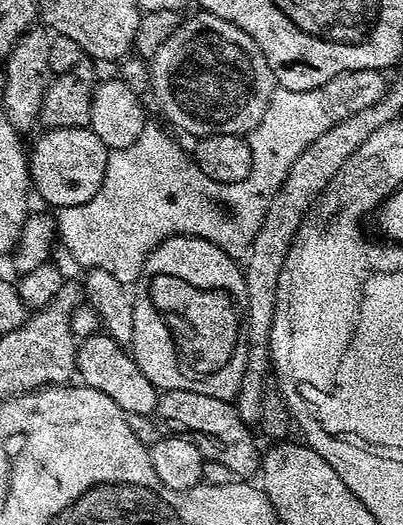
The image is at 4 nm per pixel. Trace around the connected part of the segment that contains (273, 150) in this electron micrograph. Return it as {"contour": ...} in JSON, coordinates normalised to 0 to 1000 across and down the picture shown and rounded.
{"contour":[[[687,166],[660,219],[615,259],[628,293],[620,333],[581,347],[521,341],[486,318],[469,288],[464,293],[402,242],[362,236],[323,282],[270,291],[253,358],[213,389],[146,402],[146,459],[194,505],[268,514],[283,533],[310,541],[335,539],[377,474],[434,446],[519,453],[576,491],[598,493],[653,430],[677,375],[730,307],[816,248],[826,230],[797,170]]]}

